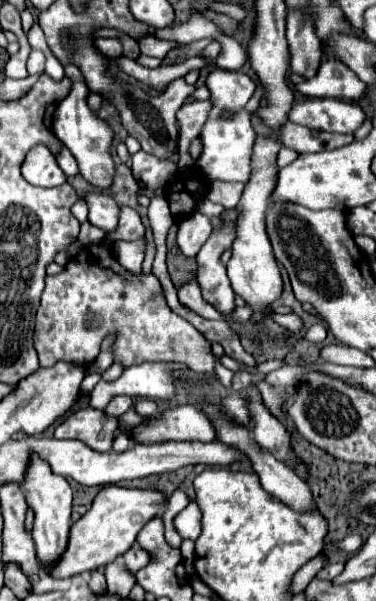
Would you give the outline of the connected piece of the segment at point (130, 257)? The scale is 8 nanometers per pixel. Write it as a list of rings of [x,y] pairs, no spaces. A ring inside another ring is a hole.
[[[145,239],[133,241],[133,243],[123,243],[119,247],[119,255],[117,261],[131,273],[139,273],[141,271],[141,263],[145,257]]]

